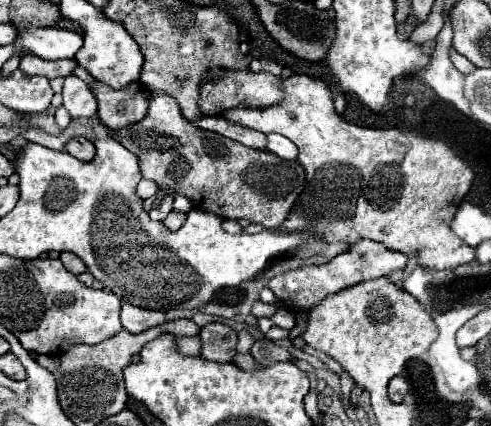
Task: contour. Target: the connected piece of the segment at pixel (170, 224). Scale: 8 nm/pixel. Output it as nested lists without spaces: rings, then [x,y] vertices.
[[[173,210],[173,212],[163,220],[163,224],[165,224],[165,228],[169,228],[169,230],[179,230],[179,228],[183,226],[185,218],[187,218],[187,214]]]

